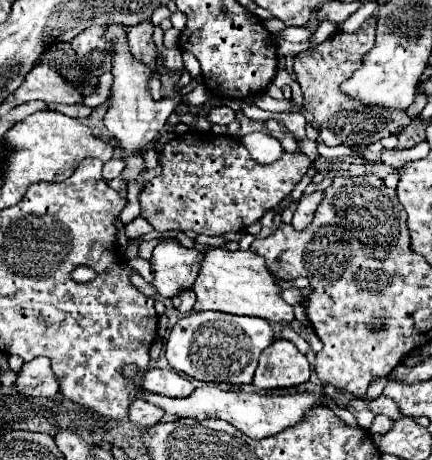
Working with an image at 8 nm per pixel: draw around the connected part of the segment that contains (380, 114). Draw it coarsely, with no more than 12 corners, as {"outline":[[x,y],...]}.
{"outline":[[377,20],[295,56],[303,106],[325,144],[367,146],[411,118],[339,86],[371,50]]}

